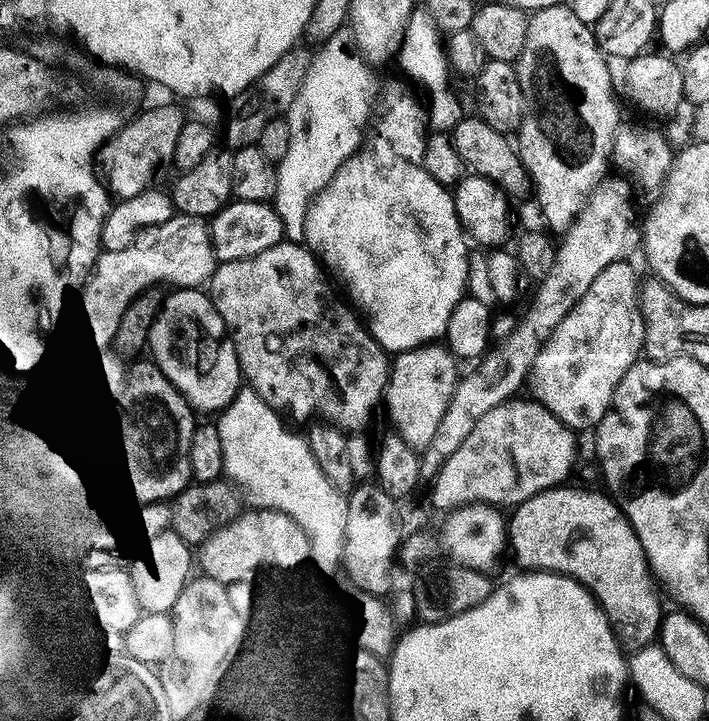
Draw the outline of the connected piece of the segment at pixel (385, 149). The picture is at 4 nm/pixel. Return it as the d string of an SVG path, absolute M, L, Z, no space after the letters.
M392 92L388 97L386 96L383 97L382 107L375 117L374 131L367 137L366 143L355 156L350 157L345 162L342 168L338 170L336 177L322 190L320 196L313 201L312 208L308 212L306 226L304 227L304 240L307 247L311 248L322 261L325 269L337 281L340 279L348 287L348 292L352 295L353 300L351 300L351 303L366 317L366 327L371 332L373 338L379 342L385 352L399 354L401 352L409 352L415 348L426 348L435 345L447 337L448 327L457 306L469 295L468 244L470 245L470 240L464 231L463 224L460 223L455 195L449 189L439 184L424 168L424 155L428 149L428 138L430 135L430 116L426 111L425 105L423 108L408 92Z

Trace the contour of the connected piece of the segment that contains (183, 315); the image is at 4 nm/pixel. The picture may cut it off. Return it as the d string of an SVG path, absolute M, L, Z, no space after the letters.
M185 289L175 291L164 301L164 308L160 317L152 327L152 338L150 341L151 359L178 386L179 392L187 398L193 409L201 413L213 412L218 414L229 407L236 400L237 394L242 390L244 382L238 362L236 348L232 337L228 334L228 328L217 308L212 304L211 297L199 289Z

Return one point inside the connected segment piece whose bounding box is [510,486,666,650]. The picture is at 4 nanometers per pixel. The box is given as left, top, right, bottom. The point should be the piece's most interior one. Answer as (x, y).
(586, 536)

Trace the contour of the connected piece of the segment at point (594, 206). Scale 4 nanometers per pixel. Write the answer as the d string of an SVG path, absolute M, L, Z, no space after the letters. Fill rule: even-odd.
M605 179L596 187L594 195L588 199L588 205L577 218L570 232L563 237L556 253L554 270L546 279L539 281L536 298L528 313L523 314L513 334L499 341L496 347L475 365L472 373L461 379L454 390L454 398L450 402L450 410L446 410L446 418L442 418L442 426L438 426L438 434L434 442L422 454L421 474L428 482L435 481L436 475L462 450L462 442L474 434L474 426L490 410L502 406L507 400L515 400L525 391L532 375L532 367L542 354L546 342L566 322L570 310L590 294L590 286L598 282L602 270L610 270L610 266L621 263L628 252L628 247L638 240L638 222L636 226L636 208L632 205L632 188L624 180Z

